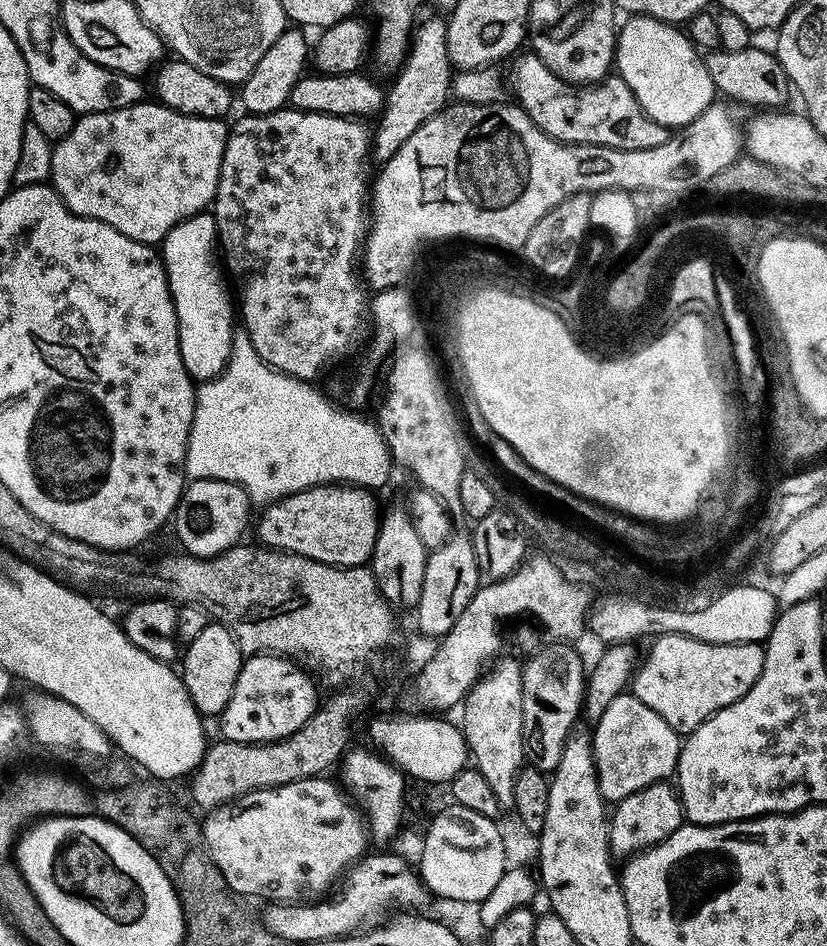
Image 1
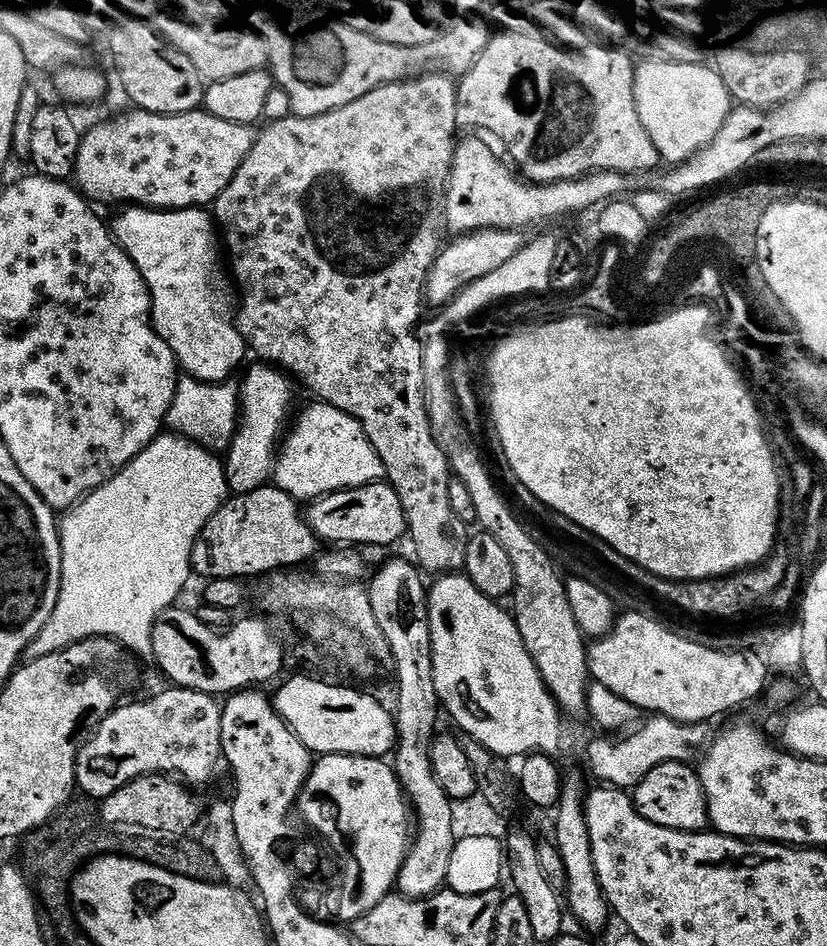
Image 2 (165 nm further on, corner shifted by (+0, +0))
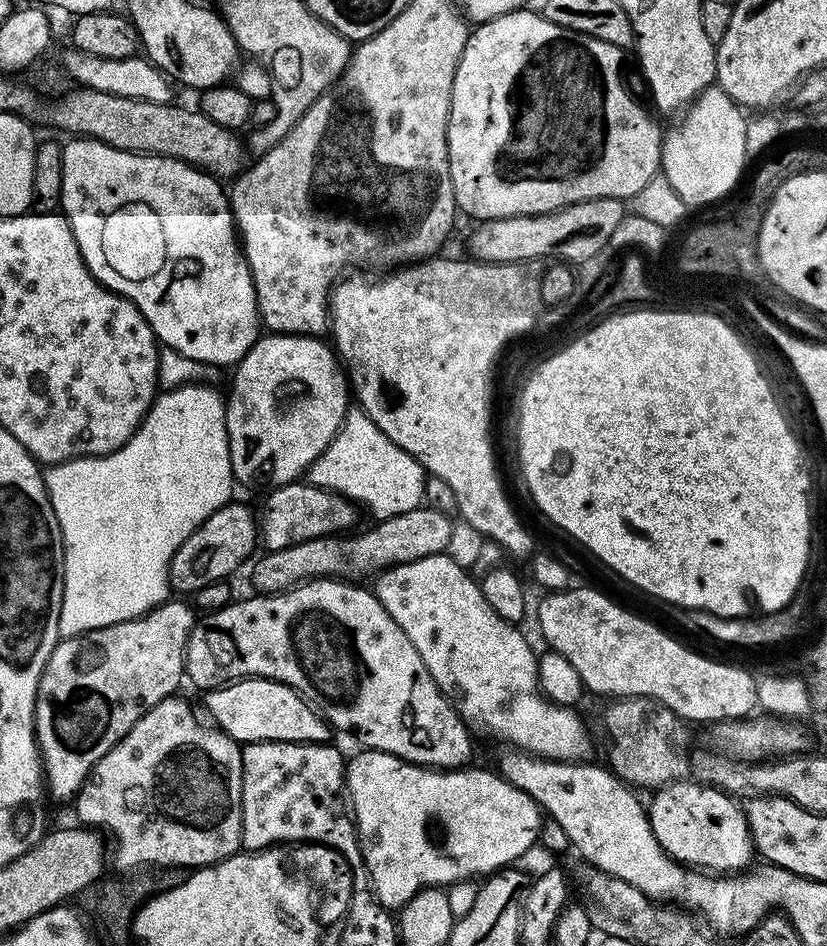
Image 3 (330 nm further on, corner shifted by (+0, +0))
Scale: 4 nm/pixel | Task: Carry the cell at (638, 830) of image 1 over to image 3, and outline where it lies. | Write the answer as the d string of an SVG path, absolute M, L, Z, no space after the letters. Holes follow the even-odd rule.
M675 780L651 793L652 805L649 803L646 811L654 838L668 856L690 868L709 874L736 874L747 869L753 863L754 849L743 807L719 788L690 781Z

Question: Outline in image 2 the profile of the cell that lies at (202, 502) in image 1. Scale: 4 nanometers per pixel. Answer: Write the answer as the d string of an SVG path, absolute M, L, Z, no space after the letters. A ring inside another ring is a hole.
M256 362L245 374L238 404L242 419L226 450L228 457L225 455L222 460L229 493L249 492L269 483L276 463L278 438L285 435L290 424L288 411L292 408L292 387L293 381L281 369L267 362Z

